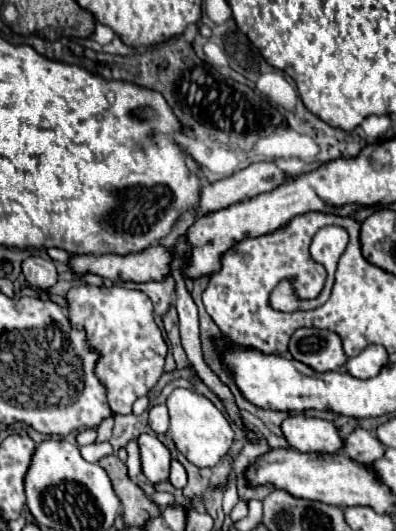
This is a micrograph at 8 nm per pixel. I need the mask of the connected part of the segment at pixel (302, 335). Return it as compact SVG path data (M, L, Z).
M317 328L295 330L289 340L289 354L315 372L339 370L347 362L339 336Z

